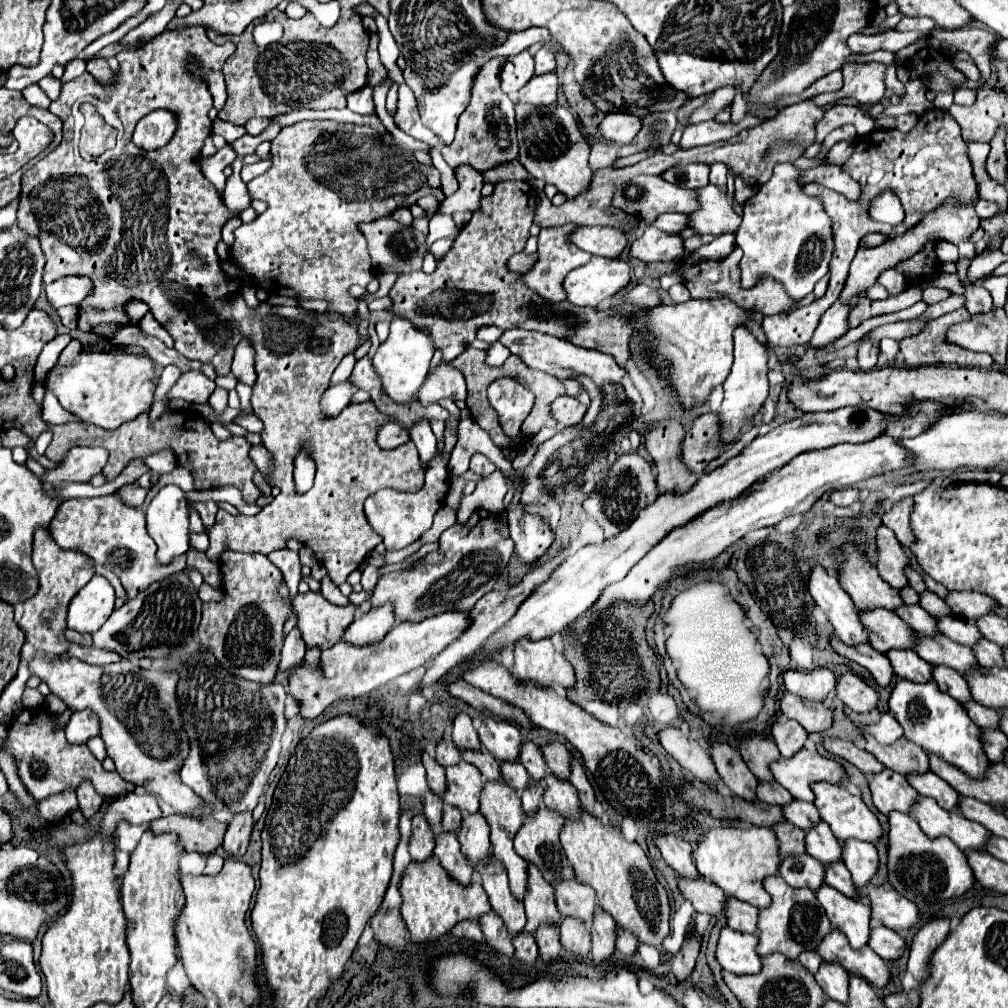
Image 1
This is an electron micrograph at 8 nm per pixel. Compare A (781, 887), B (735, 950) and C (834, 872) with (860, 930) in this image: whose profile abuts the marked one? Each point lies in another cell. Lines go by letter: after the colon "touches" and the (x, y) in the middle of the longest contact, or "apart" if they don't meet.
A: touches (823, 910)
B: apart
C: touches (841, 892)

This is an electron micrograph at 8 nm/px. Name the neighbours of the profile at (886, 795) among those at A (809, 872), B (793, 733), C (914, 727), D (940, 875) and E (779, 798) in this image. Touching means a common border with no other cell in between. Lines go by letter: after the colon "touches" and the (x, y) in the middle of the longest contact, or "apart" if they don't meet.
A: apart
B: apart
C: apart
D: touches (899, 811)
E: apart

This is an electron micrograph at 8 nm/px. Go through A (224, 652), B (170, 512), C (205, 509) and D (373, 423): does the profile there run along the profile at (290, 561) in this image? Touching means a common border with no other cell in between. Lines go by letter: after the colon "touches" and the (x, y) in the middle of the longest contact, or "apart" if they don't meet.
A: touches (282, 577)
B: apart
C: apart
D: touches (276, 550)

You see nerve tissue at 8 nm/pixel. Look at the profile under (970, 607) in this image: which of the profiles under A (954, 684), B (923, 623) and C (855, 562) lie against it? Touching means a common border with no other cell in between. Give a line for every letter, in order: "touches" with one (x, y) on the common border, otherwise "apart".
A: apart
B: apart
C: apart

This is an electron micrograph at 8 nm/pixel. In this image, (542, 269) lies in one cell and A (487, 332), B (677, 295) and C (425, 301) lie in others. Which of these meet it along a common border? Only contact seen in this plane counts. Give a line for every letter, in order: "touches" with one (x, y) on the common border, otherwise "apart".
A: apart
B: apart
C: touches (538, 294)

